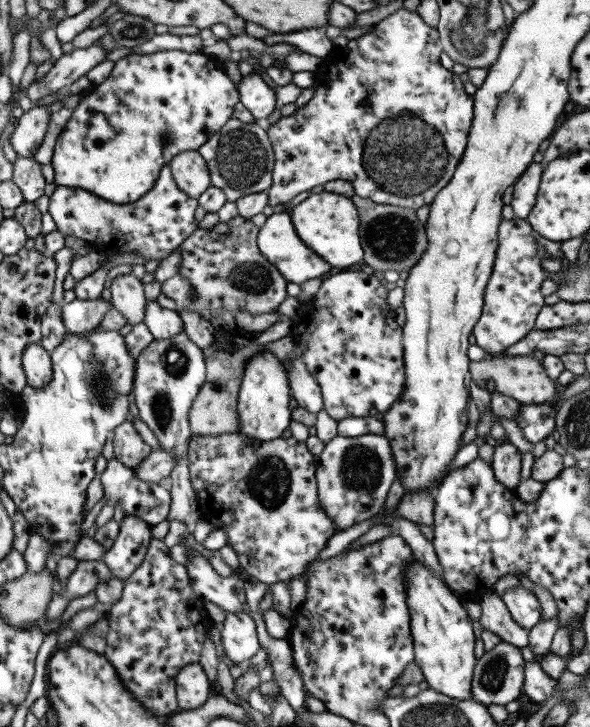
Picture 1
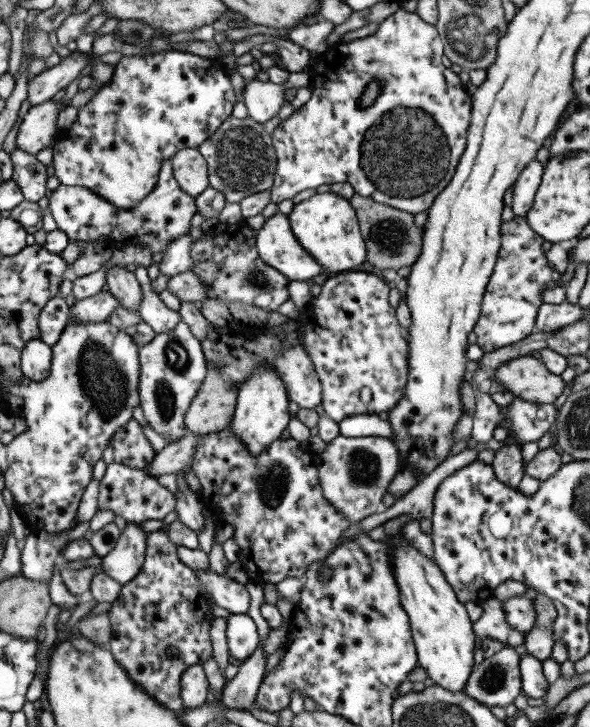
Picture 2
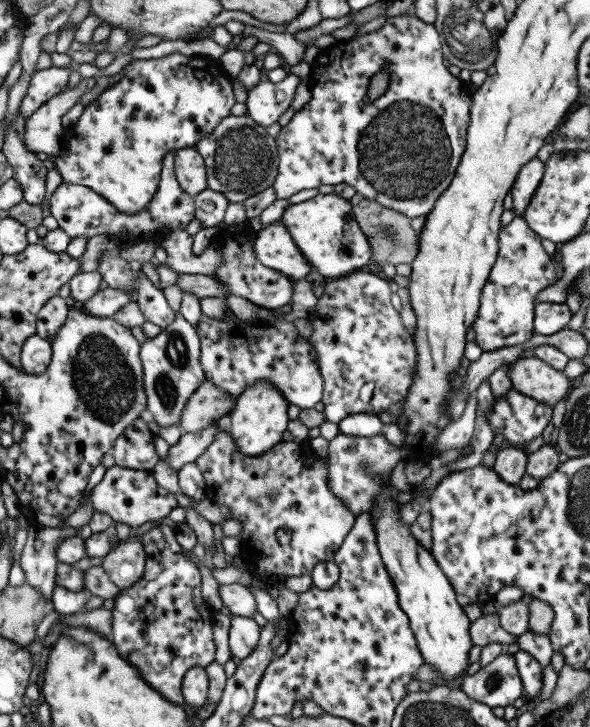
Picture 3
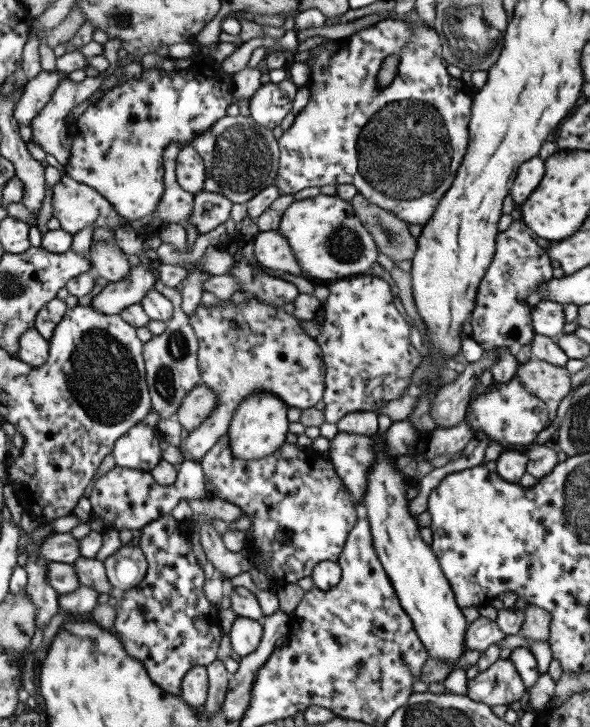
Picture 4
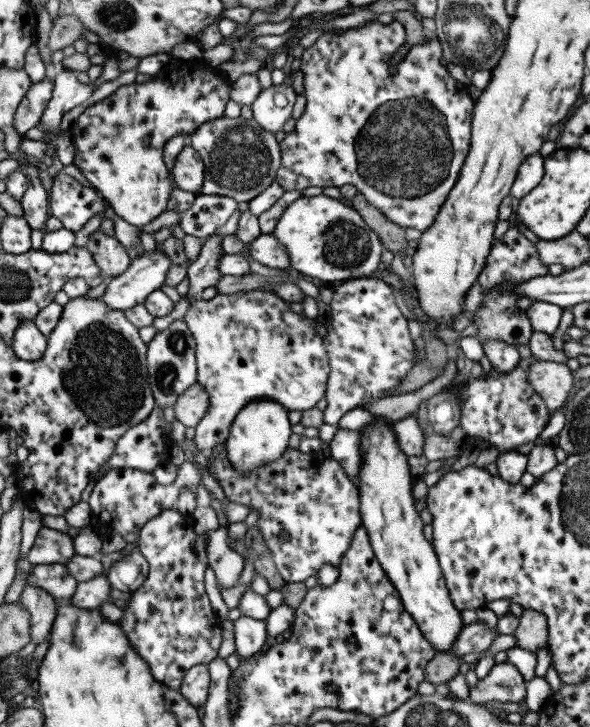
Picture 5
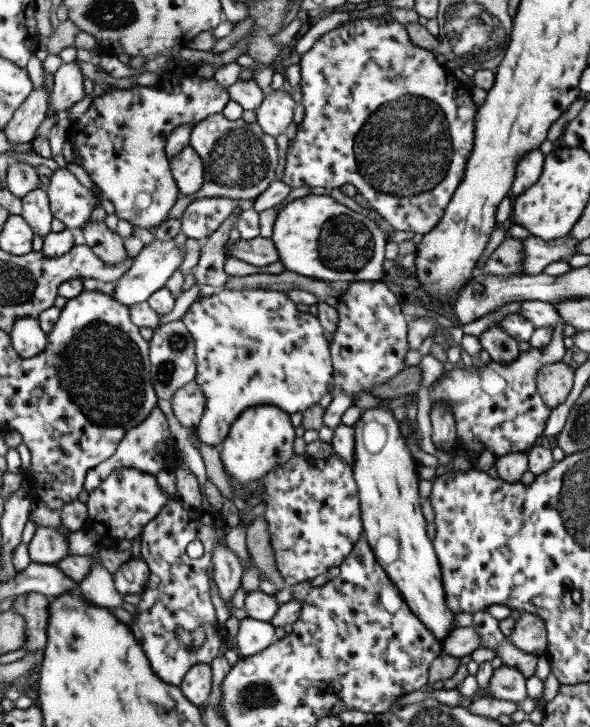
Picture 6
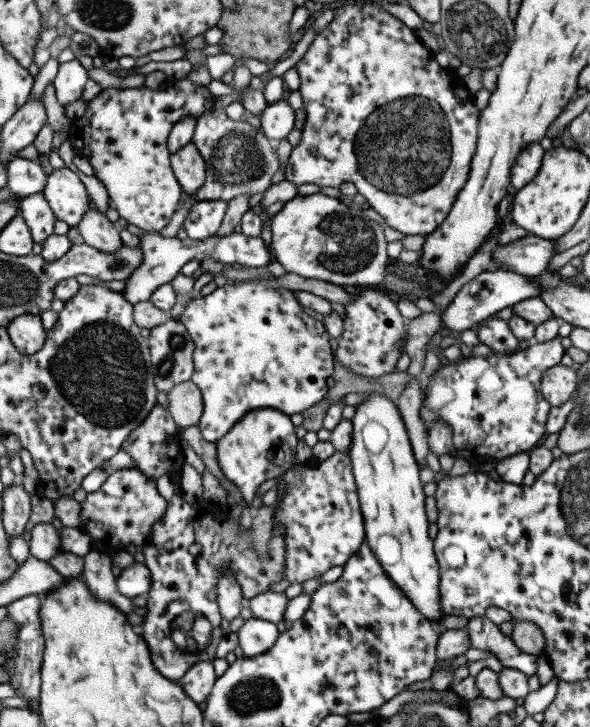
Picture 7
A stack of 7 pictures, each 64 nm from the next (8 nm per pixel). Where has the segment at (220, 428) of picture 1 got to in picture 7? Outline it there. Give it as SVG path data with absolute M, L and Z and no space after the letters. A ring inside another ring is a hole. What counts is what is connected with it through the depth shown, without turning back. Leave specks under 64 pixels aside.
M192 380L175 384L167 397L169 413L178 426L184 429L199 423L203 413L203 396L197 384Z

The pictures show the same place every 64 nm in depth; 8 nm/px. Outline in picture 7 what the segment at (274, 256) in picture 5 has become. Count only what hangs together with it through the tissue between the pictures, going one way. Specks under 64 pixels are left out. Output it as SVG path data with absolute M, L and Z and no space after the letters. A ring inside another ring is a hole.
M233 231L226 237L212 236L204 241L194 241L190 238L181 241L177 237L166 238L154 232L146 232L139 239L142 253L144 253L142 266L136 268L134 274L125 281L126 288L121 292L122 297L132 305L148 301L159 286L170 283L176 274L180 273L181 268L192 259L201 262L204 258L214 258L216 262L222 262L225 266L242 264L242 266L254 269L262 266L267 267L270 263L270 252L268 252L264 240L261 237L246 237L242 232L236 234Z

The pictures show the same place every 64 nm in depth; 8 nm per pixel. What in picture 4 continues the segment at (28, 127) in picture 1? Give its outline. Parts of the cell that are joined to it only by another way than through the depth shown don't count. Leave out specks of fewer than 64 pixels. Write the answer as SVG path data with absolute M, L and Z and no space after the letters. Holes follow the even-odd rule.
M103 73L94 77L86 77L80 83L70 81L67 75L60 81L58 88L52 95L52 98L42 107L38 116L31 120L31 123L29 124L30 128L32 128L32 137L30 141L41 146L42 150L44 150L50 159L59 167L67 164L69 154L71 153L71 139L65 126L66 116L70 114L70 111L75 106L84 102L109 81L111 81L110 77L105 76Z

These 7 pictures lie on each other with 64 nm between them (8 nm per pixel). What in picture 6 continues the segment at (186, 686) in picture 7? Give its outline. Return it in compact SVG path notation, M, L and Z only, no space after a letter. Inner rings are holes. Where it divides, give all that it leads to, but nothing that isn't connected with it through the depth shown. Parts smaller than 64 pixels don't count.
M204 663L192 666L179 687L196 707L204 704L212 690L212 667Z

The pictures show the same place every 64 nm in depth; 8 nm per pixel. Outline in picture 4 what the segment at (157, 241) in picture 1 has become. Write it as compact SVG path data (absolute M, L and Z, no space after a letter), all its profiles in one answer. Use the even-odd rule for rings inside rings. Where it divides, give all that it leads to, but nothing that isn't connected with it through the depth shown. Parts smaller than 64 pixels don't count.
M177 142L167 146L163 152L164 192L160 197L156 210L151 215L128 222L136 231L144 232L152 222L152 218L158 218L158 216L168 224L172 223L172 225L185 226L187 220L189 220L189 216L193 211L194 195L178 184L177 176L175 175L176 159L183 146L185 144ZM63 173L60 181L53 187L52 206L53 217L59 220L61 229L72 235L88 227L92 229L108 227L113 230L128 222L116 212L112 203L109 203L96 189L76 182Z

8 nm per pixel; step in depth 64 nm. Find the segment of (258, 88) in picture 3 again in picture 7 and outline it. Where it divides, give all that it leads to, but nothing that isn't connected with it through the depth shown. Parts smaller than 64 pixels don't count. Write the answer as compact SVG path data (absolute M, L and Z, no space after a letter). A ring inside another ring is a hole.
M283 97L273 103L267 102L261 114L261 131L266 138L274 143L286 138L294 128L294 112L295 108Z

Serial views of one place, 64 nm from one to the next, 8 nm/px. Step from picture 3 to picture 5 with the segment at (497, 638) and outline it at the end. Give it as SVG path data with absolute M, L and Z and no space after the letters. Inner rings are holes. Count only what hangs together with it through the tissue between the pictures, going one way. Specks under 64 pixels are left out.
M478 620L469 625L463 625L452 653L462 657L468 652L486 651L498 635L497 629L491 629L486 623Z

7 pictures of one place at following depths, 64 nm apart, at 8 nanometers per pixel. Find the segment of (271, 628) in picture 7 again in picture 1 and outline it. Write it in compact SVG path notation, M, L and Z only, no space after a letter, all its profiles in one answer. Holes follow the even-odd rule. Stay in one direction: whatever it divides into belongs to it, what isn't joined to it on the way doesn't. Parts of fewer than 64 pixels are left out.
M244 611L226 615L220 638L230 664L251 659L261 649L256 621Z

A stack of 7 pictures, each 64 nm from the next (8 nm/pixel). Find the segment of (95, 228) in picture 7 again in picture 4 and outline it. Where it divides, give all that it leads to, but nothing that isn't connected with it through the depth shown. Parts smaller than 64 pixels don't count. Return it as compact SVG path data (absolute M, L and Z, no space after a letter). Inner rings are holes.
M98 241L98 243L92 242L90 246L90 262L94 266L94 272L108 282L120 282L128 277L131 270L128 257L116 242Z

